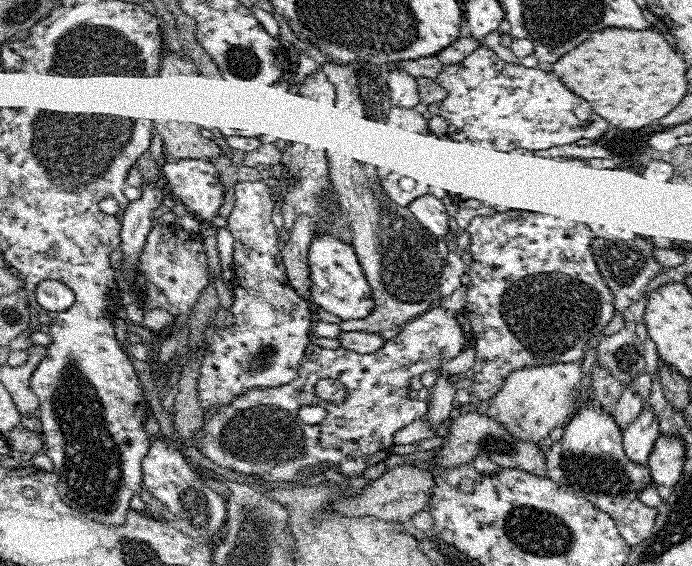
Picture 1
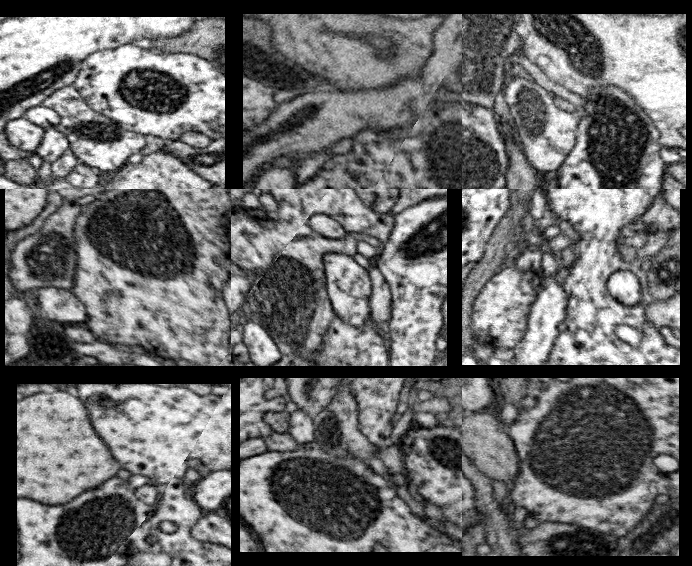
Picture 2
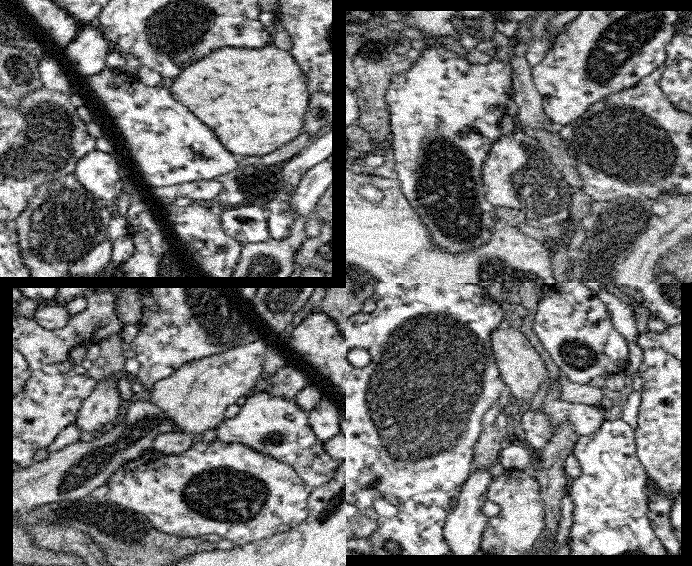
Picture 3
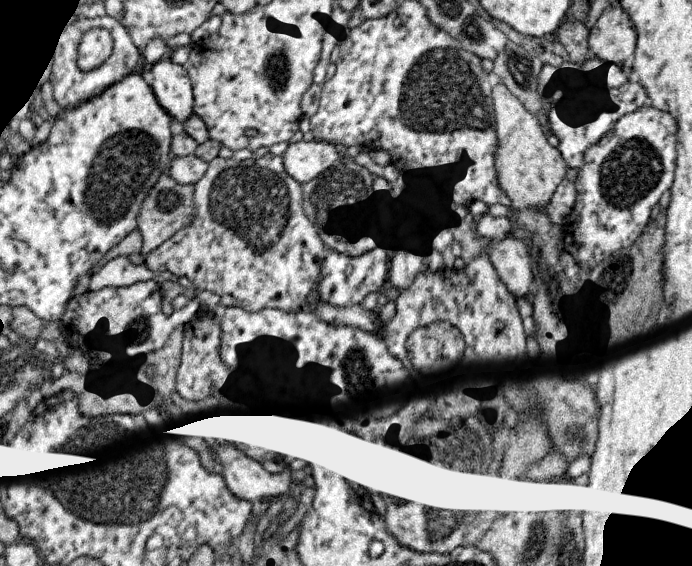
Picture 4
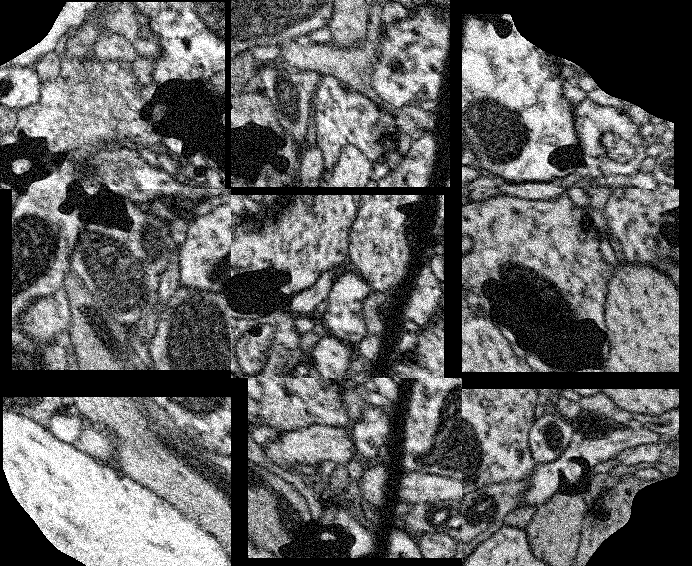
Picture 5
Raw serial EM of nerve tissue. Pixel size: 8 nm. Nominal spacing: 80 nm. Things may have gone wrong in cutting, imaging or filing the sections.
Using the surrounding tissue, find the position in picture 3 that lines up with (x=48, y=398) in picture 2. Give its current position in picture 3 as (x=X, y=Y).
(x=262, y=147)

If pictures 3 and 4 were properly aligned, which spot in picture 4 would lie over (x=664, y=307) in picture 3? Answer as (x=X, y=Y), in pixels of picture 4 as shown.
(x=122, y=236)

